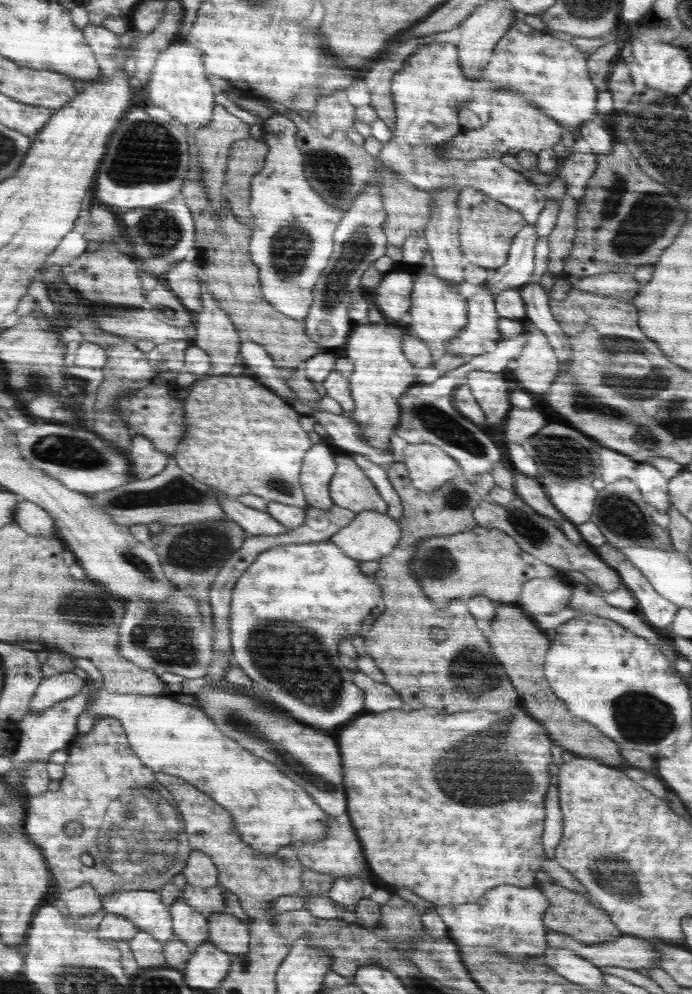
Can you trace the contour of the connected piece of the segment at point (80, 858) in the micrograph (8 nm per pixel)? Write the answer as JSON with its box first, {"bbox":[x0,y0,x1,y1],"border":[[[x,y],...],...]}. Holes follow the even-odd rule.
{"bbox":[22,716,192,900],"border":[[[113,716],[102,717],[88,734],[75,735],[66,750],[69,755],[63,765],[65,773],[60,780],[60,790],[47,792],[50,798],[29,796],[22,829],[49,861],[56,891],[72,891],[82,884],[92,884],[101,900],[104,895],[116,895],[117,892],[158,891],[164,884],[172,882],[192,852],[185,821],[171,794],[128,746],[120,720]],[[68,822],[82,824],[82,834],[68,836],[64,832]]]}

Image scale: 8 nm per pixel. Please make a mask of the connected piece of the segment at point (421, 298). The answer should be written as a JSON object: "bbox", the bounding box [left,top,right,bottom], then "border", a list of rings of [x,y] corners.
{"bbox":[408,266,467,350],"border":[[[431,266],[418,270],[413,281],[412,308],[409,308],[412,322],[408,326],[411,332],[416,332],[418,338],[428,340],[430,348],[442,350],[446,346],[446,340],[454,338],[466,326],[467,309],[464,306],[466,299],[461,295],[460,290],[453,287],[447,280],[438,278]]]}

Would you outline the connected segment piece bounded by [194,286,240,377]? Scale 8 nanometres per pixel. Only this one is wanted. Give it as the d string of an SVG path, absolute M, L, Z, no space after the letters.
M201 286L201 301L204 310L197 314L200 318L195 323L197 336L194 344L206 350L210 357L211 366L206 376L228 374L236 364L240 336L236 332L237 328L232 326L230 317L218 308L217 300L204 291L204 286Z

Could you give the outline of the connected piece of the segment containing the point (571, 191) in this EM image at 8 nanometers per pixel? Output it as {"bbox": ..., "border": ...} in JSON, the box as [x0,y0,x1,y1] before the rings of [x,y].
{"bbox":[557,152,597,206],"border":[[[575,152],[562,165],[557,178],[564,178],[566,195],[573,196],[580,206],[585,195],[585,188],[596,168],[597,155],[594,153]]]}

